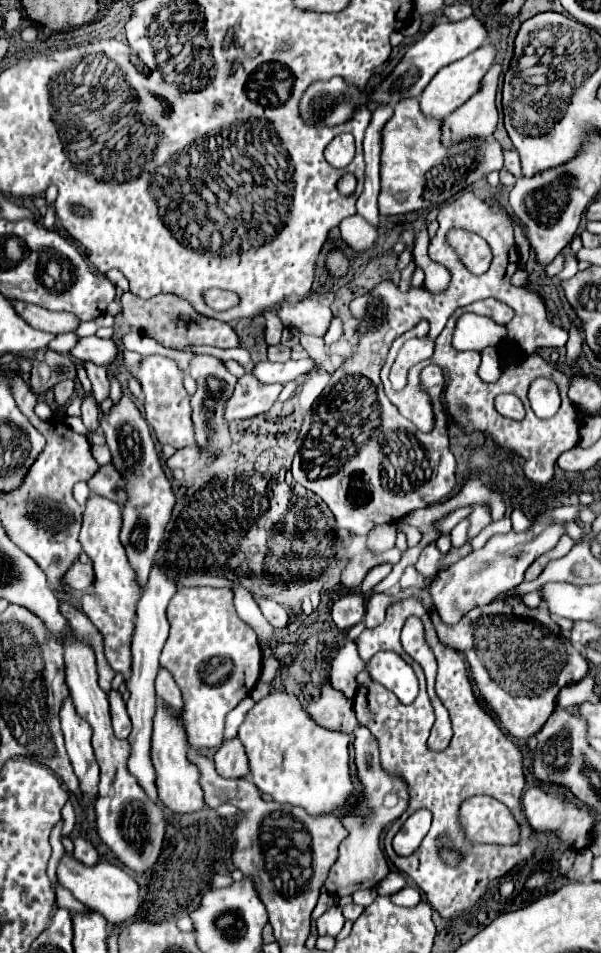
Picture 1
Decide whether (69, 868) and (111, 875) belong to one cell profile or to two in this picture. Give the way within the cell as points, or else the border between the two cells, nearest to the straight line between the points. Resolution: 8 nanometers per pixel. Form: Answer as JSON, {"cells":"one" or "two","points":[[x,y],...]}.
{"cells":"one","points":[[90,876]]}

